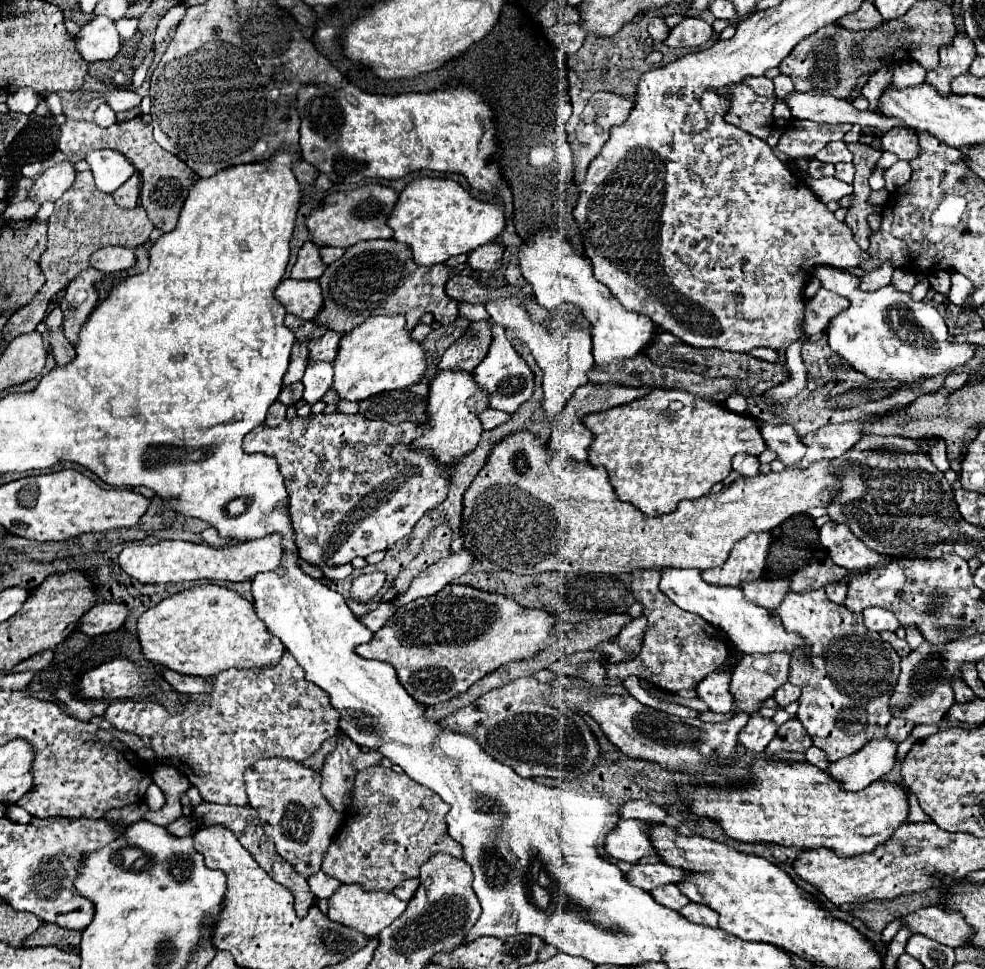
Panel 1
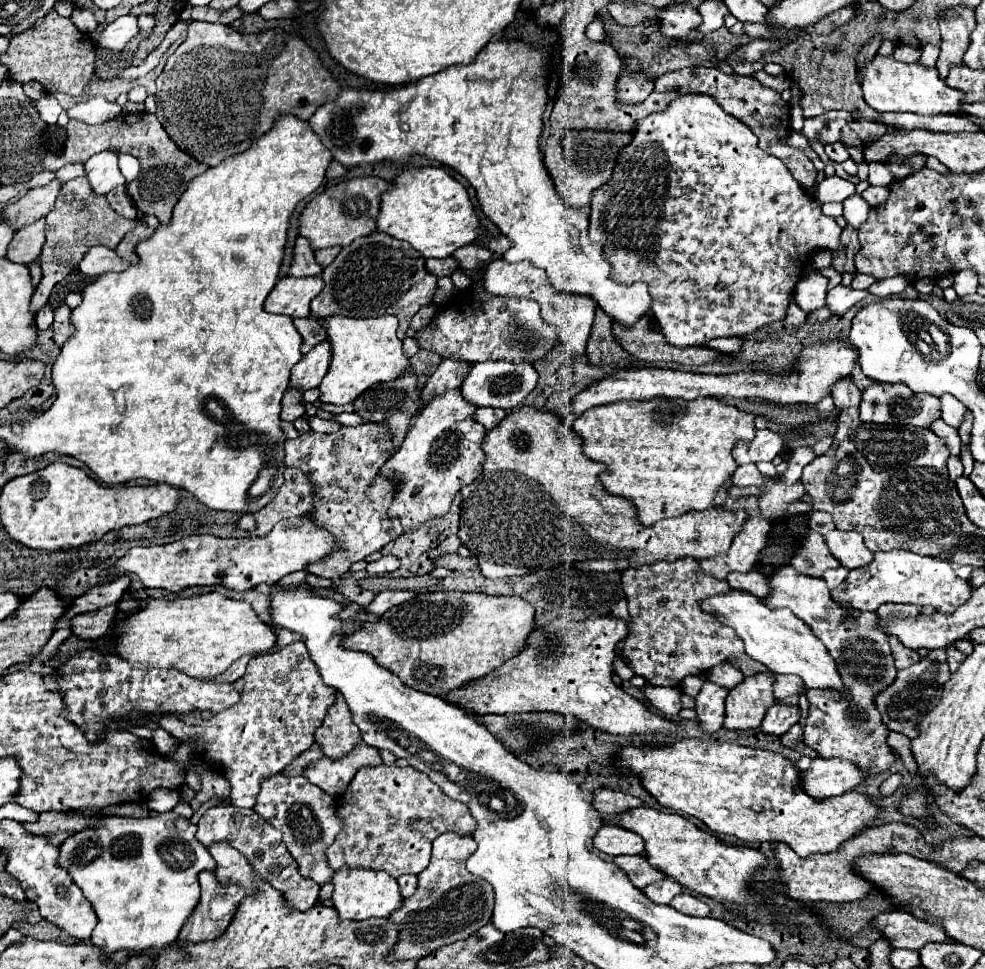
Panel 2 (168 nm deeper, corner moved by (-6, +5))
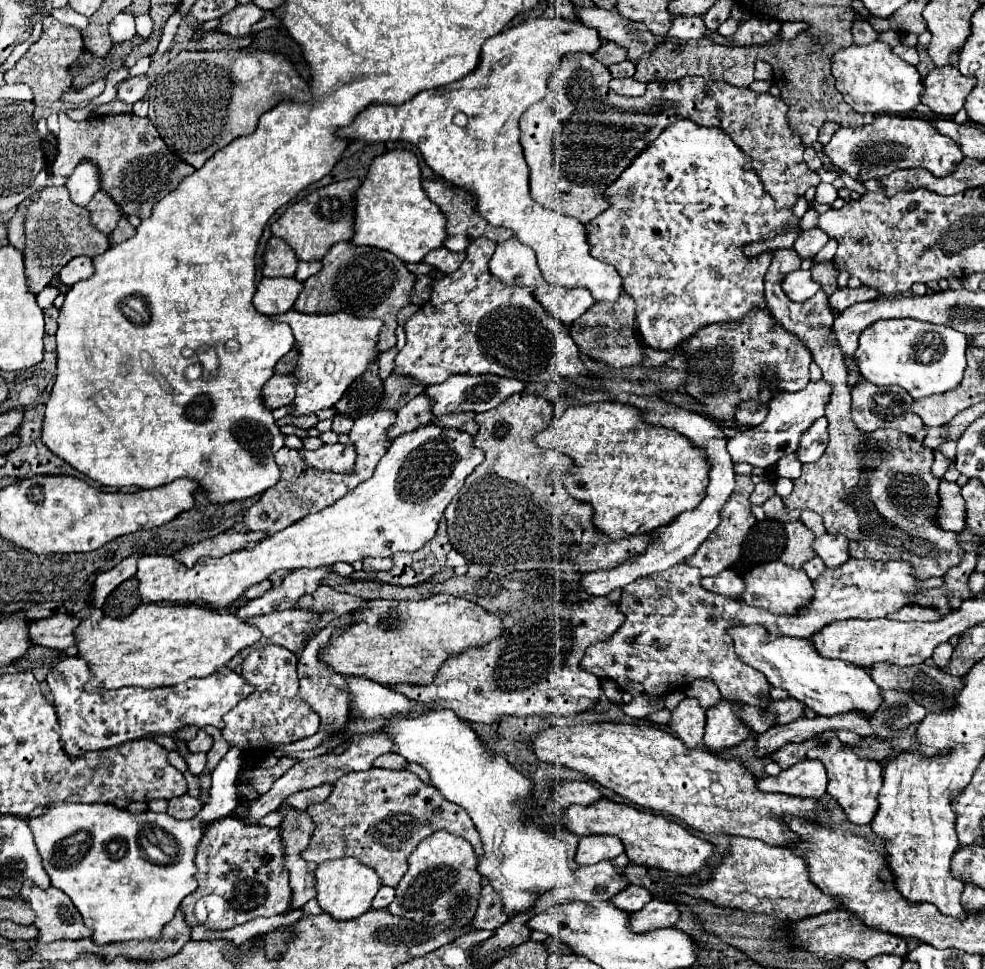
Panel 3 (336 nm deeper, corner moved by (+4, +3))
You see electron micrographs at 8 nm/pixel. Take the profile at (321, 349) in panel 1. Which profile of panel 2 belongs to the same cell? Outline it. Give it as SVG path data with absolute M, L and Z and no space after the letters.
M328 341L318 343L312 351L308 351L300 359L296 367L292 367L290 385L300 391L318 387L330 367L330 361L332 361L332 345Z

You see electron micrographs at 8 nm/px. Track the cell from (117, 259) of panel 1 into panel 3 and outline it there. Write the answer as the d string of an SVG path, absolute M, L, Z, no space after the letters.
M78 257L78 259L72 259L68 265L62 267L60 271L60 281L68 287L72 287L74 283L82 281L82 279L88 279L92 275L92 259L88 257Z

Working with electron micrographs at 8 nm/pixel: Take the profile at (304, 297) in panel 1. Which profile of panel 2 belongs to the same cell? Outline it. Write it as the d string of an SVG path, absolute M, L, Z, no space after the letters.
M282 277L268 295L264 309L290 317L308 317L310 301L324 289L322 277Z

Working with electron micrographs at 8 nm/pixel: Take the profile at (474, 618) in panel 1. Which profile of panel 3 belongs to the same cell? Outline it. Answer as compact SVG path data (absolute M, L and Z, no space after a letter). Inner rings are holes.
M436 595L422 601L372 599L364 609L354 613L350 625L334 629L328 645L320 649L318 659L340 675L366 677L380 685L424 685L434 679L448 657L468 647L482 647L498 635L502 635L502 621L466 599L452 595ZM394 609L402 609L400 627L392 627L390 623L390 611Z

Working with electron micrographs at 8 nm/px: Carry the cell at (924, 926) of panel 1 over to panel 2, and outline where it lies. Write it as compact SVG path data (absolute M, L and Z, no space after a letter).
M890 911L882 913L874 919L874 923L886 939L890 939L892 947L904 949L920 949L930 941L946 941L946 931L938 923L930 923L924 919L916 919L910 911Z

